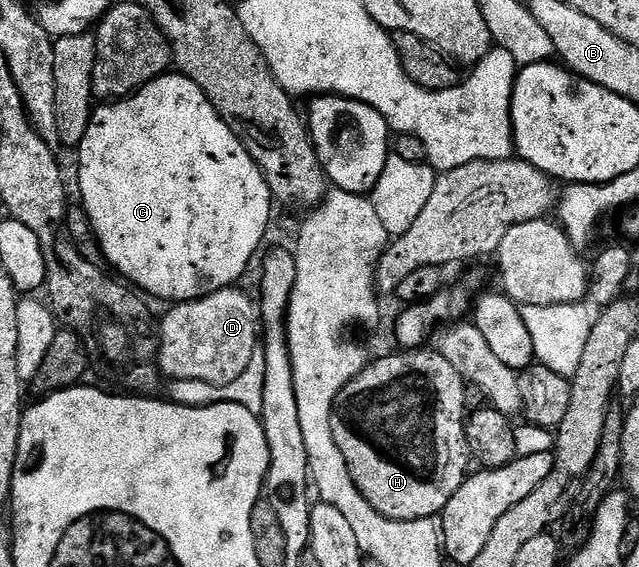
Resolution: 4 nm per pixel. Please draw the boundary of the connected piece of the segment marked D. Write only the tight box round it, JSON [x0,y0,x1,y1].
[156,286,263,387]

